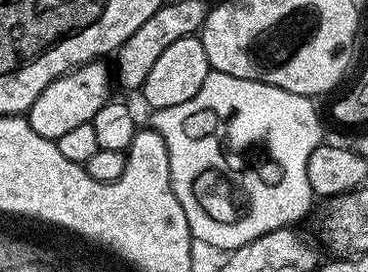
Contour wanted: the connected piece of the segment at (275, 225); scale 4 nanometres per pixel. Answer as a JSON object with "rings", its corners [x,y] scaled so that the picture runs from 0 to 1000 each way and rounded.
{"rings":[[[568,254],[560,294],[549,294],[549,324],[505,368],[505,382],[473,382],[473,397],[440,397],[421,408],[410,426],[410,474],[427,478],[451,515],[451,559],[462,574],[462,647],[467,651],[467,688],[495,750],[495,779],[505,779],[505,809],[516,824],[516,853],[535,893],[557,890],[565,904],[579,904],[587,919],[628,926],[644,919],[649,904],[666,904],[690,886],[701,868],[723,853],[745,853],[796,835],[804,816],[832,798],[837,768],[848,757],[853,717],[842,691],[842,647],[832,647],[832,603],[842,588],[842,559],[875,529],[870,507],[880,493],[880,463],[870,452],[870,419],[859,408],[859,390],[845,357],[832,346],[802,346],[777,338],[753,316],[736,316],[720,301],[693,301],[690,294],[658,294],[647,279],[614,279],[614,265],[592,265]]]}

